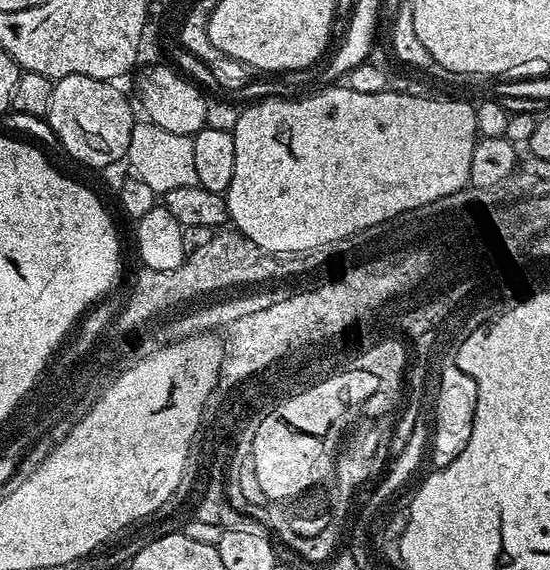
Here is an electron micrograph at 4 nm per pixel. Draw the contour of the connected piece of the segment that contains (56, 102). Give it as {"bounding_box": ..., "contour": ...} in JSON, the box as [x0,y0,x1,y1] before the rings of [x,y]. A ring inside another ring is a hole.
{"bounding_box":[47,75,135,171],"contour":[[[67,75],[53,82],[47,124],[75,160],[97,171],[105,170],[116,160],[125,159],[129,152],[135,116],[132,103],[119,86],[111,81],[91,79],[91,75]]]}

